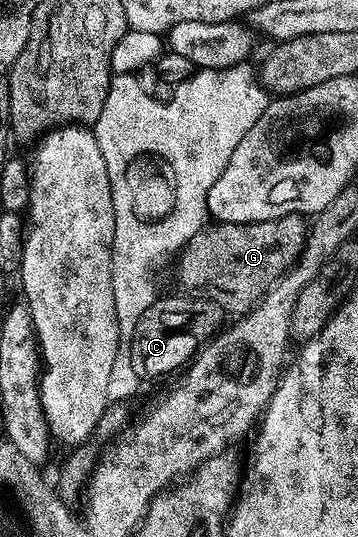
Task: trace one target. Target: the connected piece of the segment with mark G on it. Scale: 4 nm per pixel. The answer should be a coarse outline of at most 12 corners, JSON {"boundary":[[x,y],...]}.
{"boundary":[[301,215],[205,225],[179,251],[185,291],[247,312],[296,265]]}

